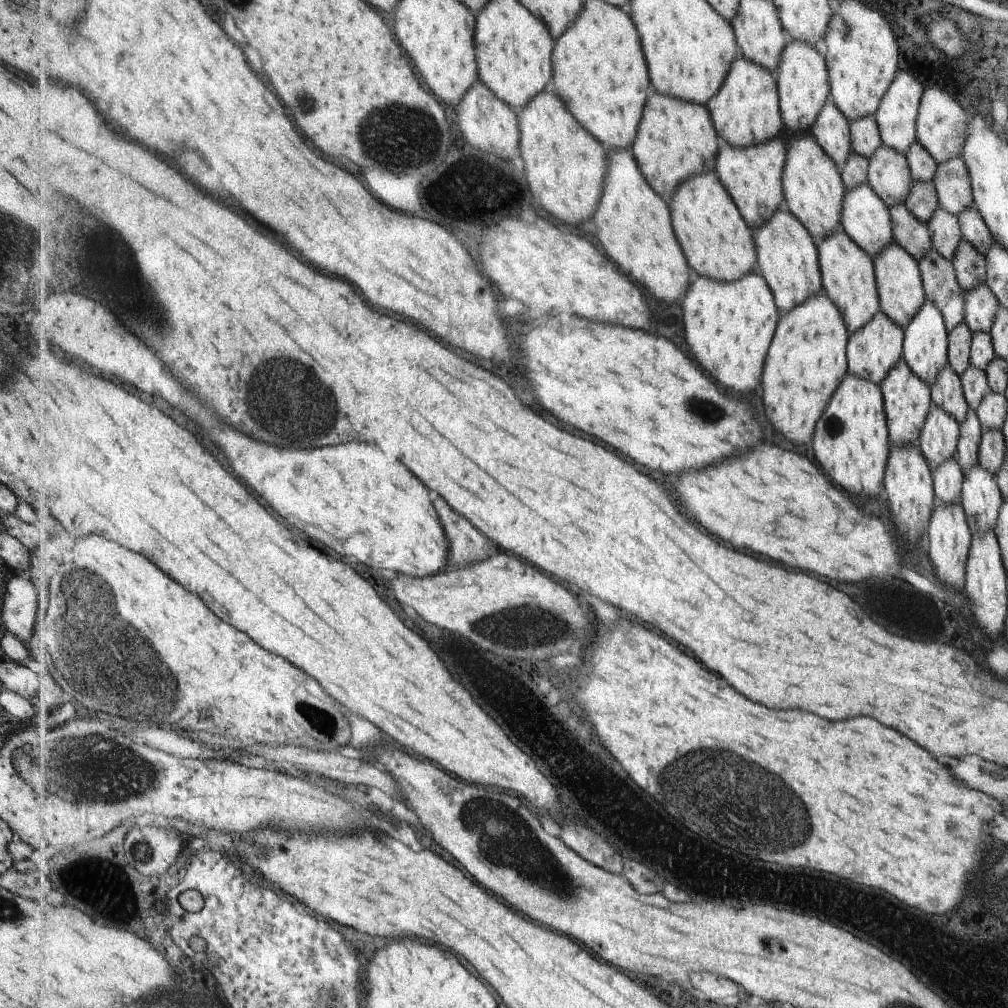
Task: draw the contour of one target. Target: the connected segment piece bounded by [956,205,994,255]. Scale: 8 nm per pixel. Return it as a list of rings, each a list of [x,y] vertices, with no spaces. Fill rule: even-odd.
[[[970,205],[961,214],[957,214],[956,218],[962,239],[976,247],[982,255],[987,254],[994,241],[977,209]]]

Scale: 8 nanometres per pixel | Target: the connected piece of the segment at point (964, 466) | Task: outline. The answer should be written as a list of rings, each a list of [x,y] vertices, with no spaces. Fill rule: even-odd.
[[[969,409],[965,422],[959,423],[960,438],[955,454],[955,459],[963,472],[978,464],[977,451],[981,431],[976,412]]]

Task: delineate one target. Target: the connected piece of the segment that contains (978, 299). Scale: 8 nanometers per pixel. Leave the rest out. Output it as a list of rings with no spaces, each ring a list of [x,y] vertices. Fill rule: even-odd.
[[[986,284],[964,292],[964,323],[972,333],[989,332],[998,305]]]

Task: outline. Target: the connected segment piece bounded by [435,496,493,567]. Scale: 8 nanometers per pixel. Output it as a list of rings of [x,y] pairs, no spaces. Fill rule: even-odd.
[[[439,496],[435,506],[449,539],[449,565],[464,567],[492,557],[493,554],[487,552],[487,538],[467,518],[459,516],[445,498]]]

